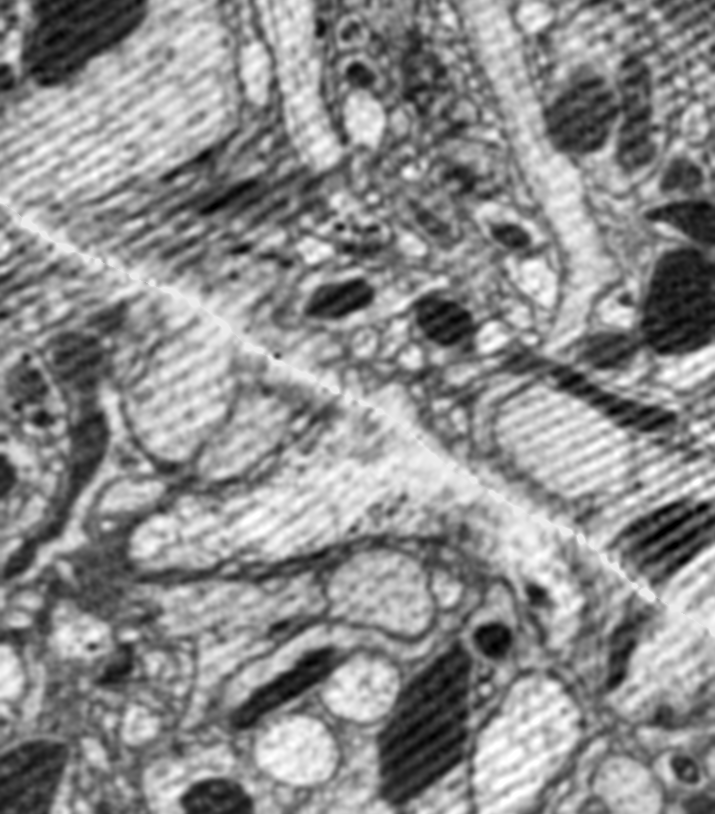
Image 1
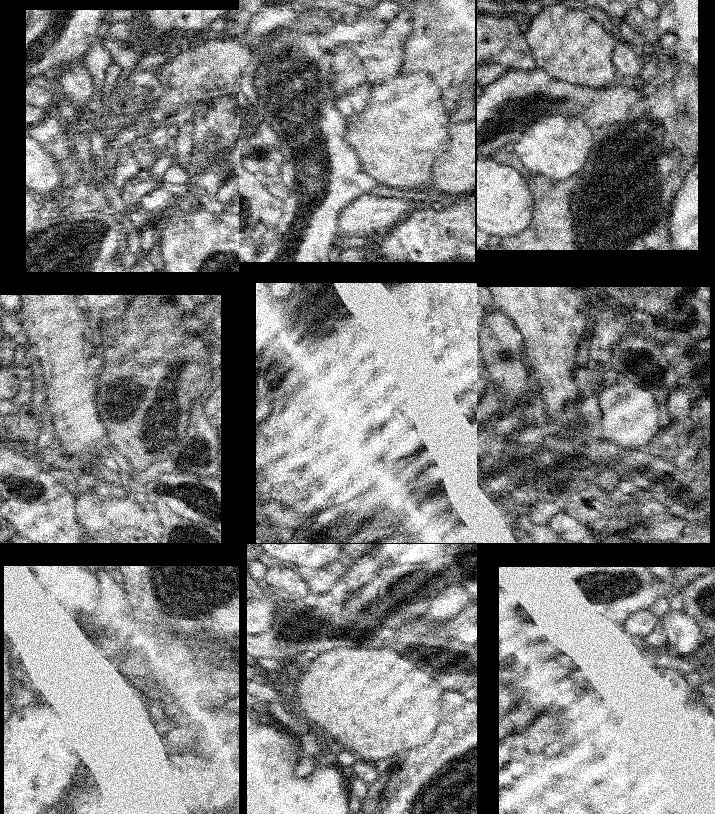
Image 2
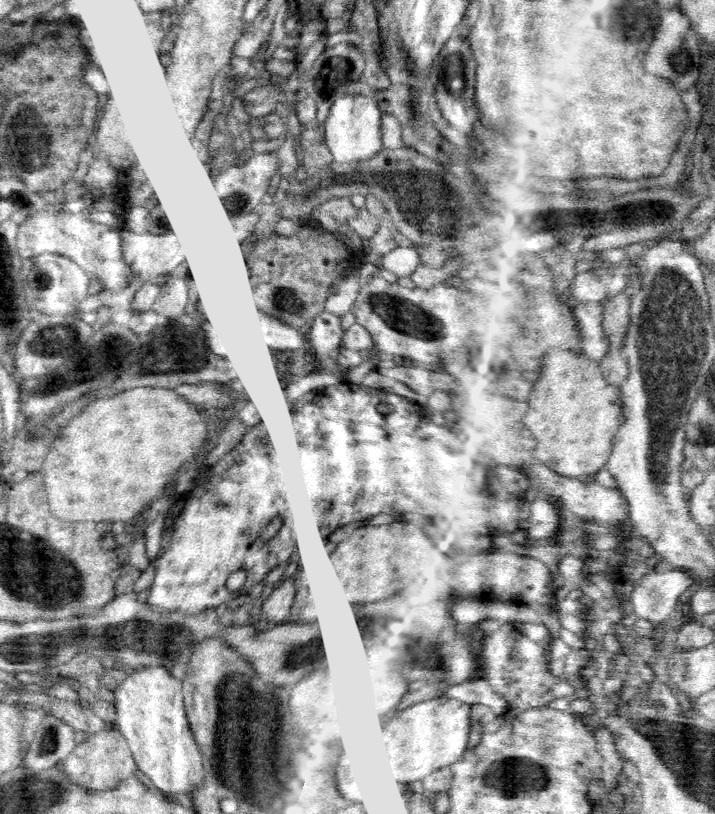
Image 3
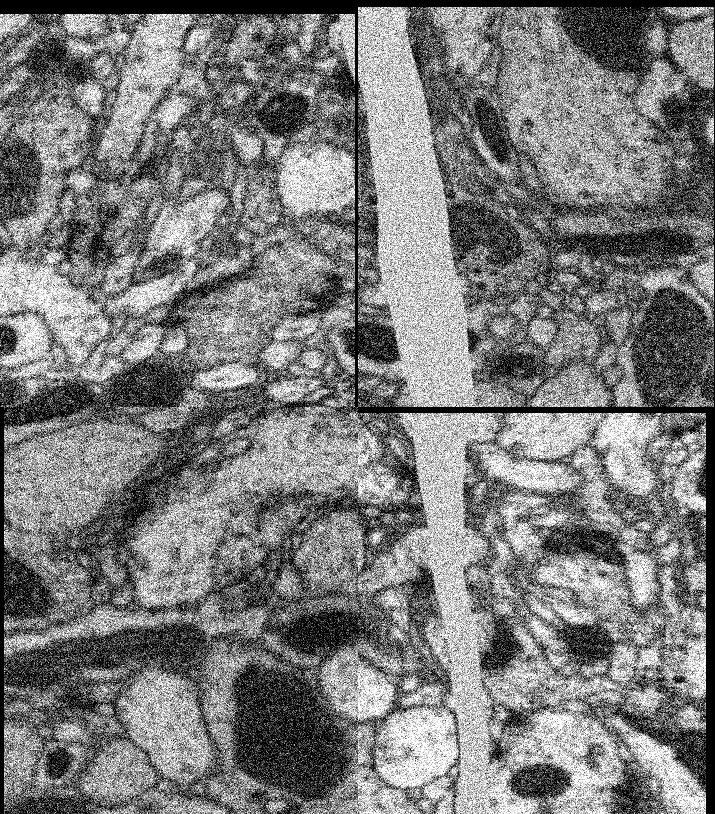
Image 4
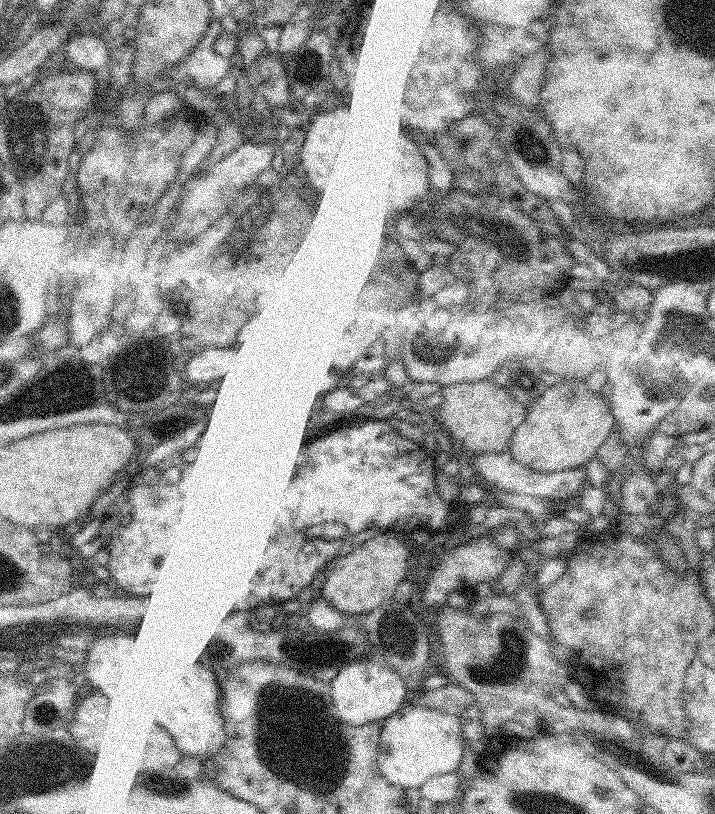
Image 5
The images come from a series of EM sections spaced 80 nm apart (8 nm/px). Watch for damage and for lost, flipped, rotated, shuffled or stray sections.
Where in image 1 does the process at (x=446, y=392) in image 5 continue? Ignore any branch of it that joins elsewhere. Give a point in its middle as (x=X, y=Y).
(x=256, y=426)

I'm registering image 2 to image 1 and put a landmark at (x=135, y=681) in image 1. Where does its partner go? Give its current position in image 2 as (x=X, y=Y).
(x=145, y=162)

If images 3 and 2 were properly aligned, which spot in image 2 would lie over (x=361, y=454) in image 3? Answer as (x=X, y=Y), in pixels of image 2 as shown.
(x=619, y=782)

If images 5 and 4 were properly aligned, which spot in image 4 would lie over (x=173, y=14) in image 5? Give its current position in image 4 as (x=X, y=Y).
(x=149, y=57)

